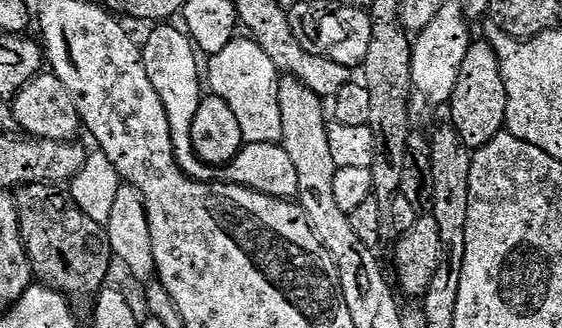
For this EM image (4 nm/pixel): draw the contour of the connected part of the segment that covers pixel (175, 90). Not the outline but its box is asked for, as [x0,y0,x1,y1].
[142,24,234,183]

